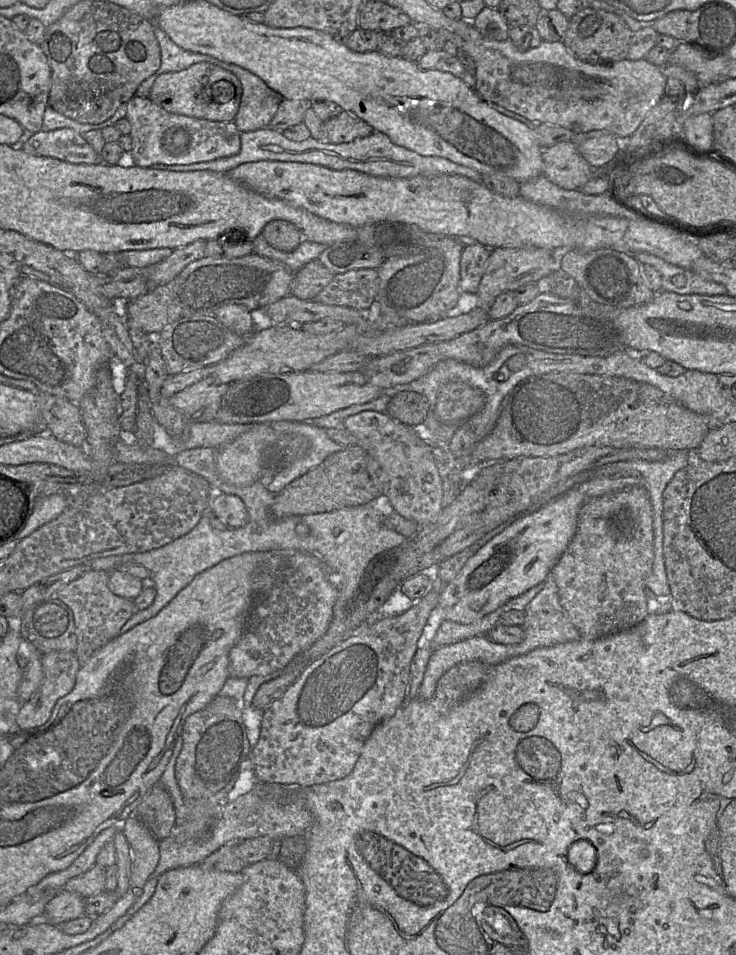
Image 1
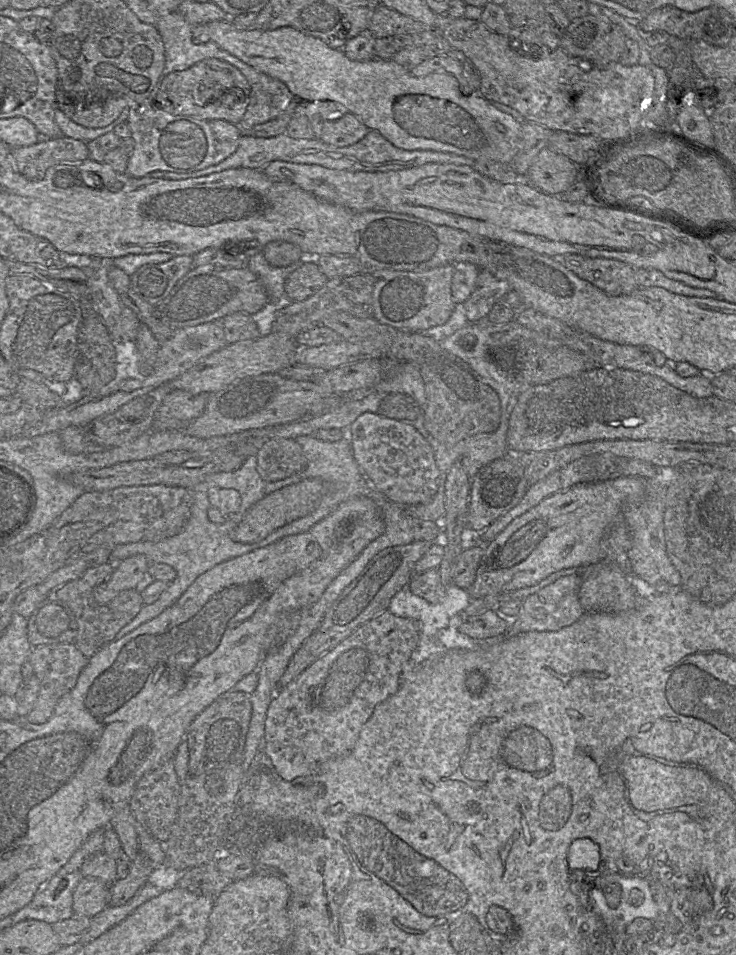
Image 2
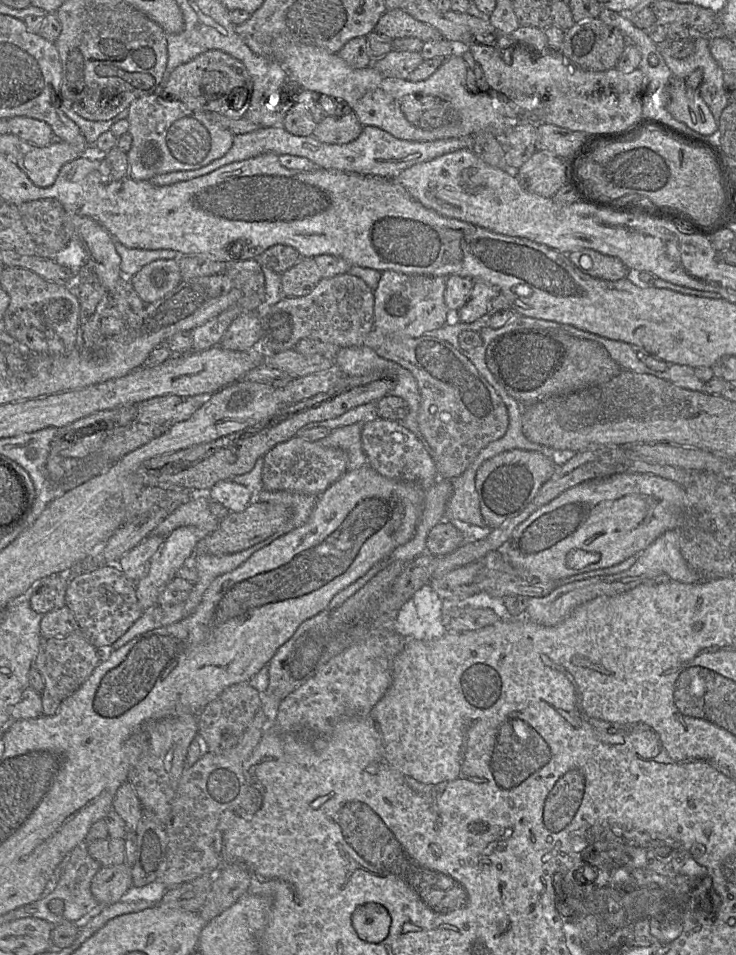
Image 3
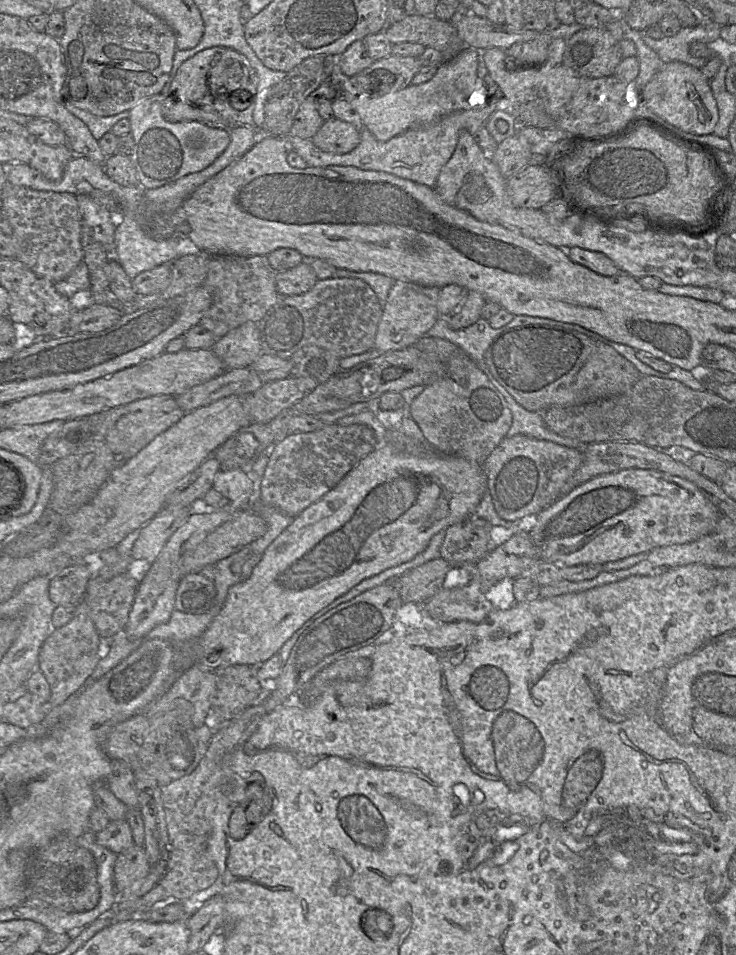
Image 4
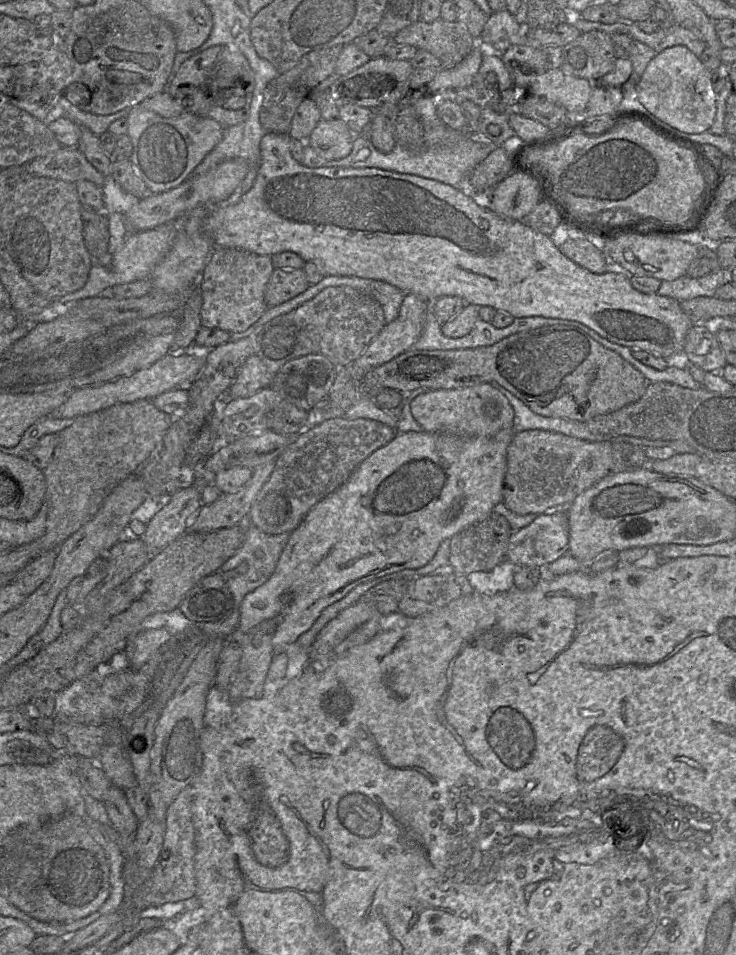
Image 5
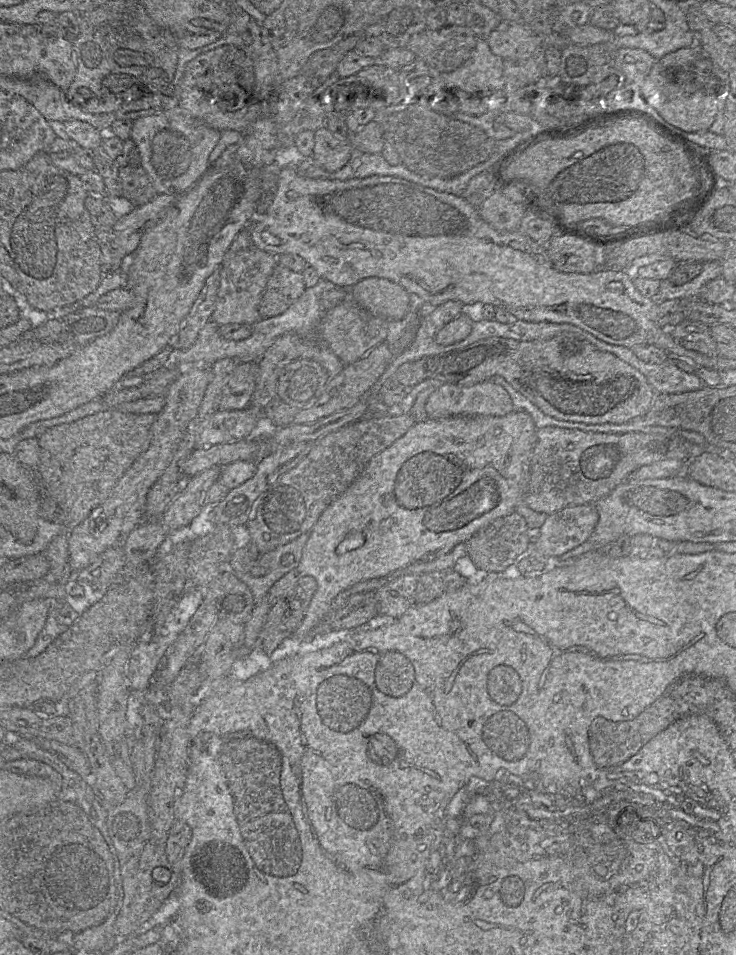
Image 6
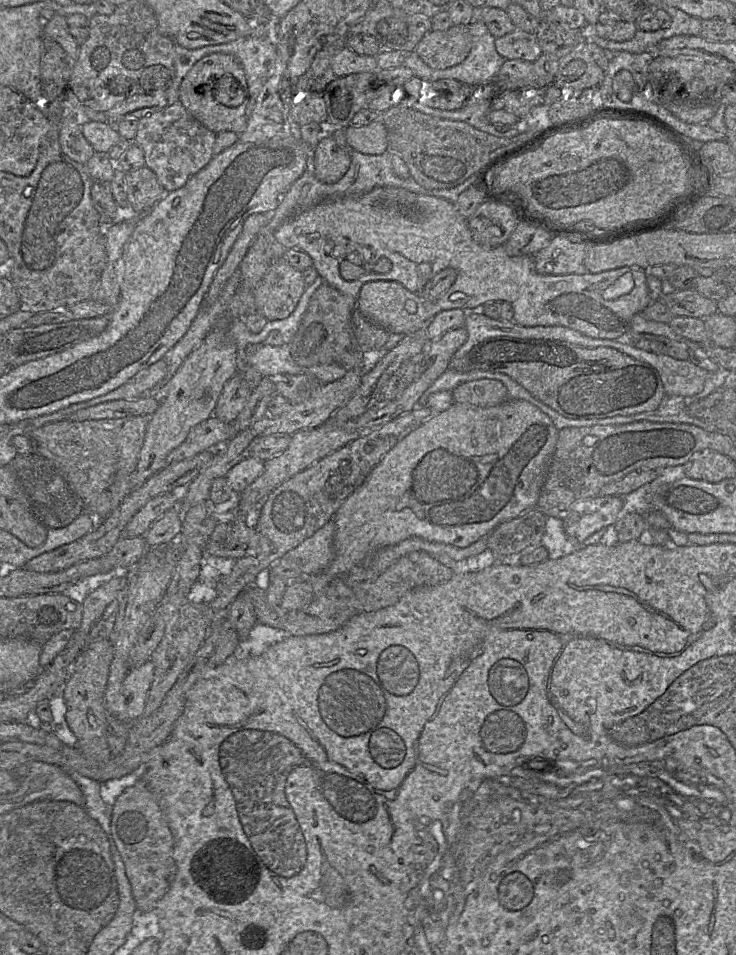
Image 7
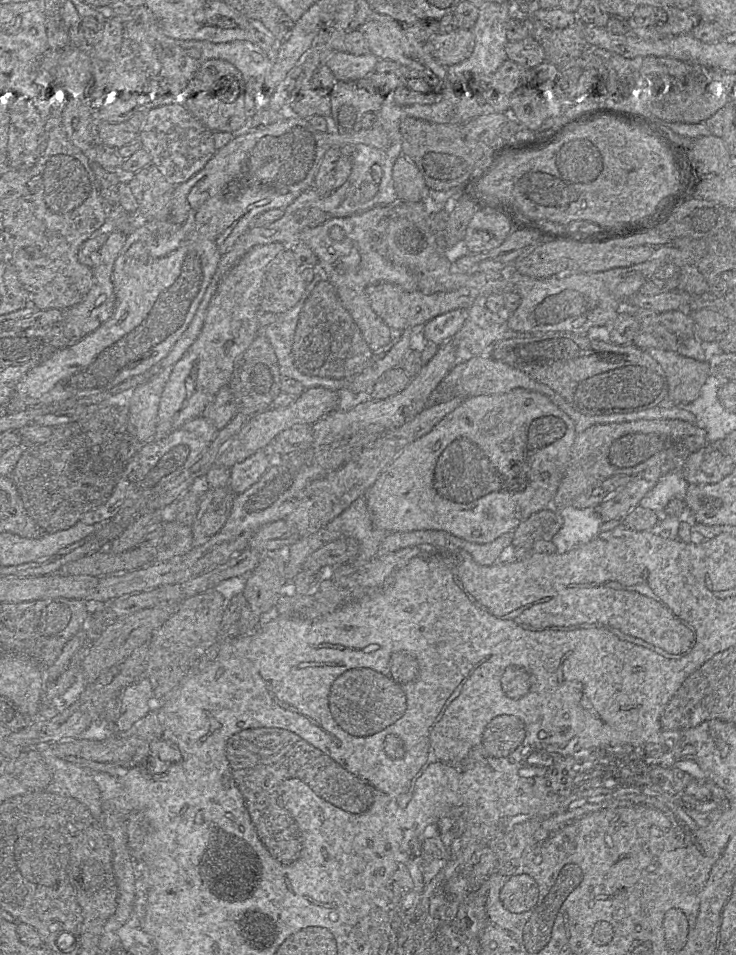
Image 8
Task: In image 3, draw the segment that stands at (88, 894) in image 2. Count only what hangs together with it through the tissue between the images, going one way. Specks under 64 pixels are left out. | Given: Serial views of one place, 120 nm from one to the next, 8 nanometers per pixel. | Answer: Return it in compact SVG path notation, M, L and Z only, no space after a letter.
M124 863L101 867L91 881L91 892L99 905L119 901L132 887L131 866Z

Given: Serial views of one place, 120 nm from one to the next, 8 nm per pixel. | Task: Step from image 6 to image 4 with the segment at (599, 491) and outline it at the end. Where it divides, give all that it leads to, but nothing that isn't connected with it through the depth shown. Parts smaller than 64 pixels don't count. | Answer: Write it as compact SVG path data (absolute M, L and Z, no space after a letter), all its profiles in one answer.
M521 434L505 437L482 464L497 514L507 521L537 515L562 496L562 488L582 461L582 450L573 447Z

